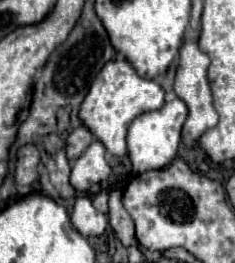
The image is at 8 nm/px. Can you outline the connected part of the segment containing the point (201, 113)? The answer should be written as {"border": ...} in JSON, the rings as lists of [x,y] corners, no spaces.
{"border":[[[184,39],[182,47],[180,47],[180,65],[176,69],[176,79],[174,79],[174,93],[186,103],[188,107],[188,119],[184,123],[184,129],[182,129],[182,139],[184,143],[194,143],[200,139],[200,135],[214,127],[218,123],[218,113],[214,109],[214,103],[212,103],[212,93],[210,93],[210,87],[208,87],[208,67],[210,67],[210,59],[206,53],[200,51],[198,47],[198,39]]]}

